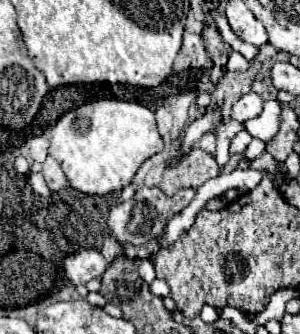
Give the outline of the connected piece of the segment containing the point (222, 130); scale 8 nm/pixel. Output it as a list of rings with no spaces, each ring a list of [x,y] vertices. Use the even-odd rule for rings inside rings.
[[[232,117],[222,119],[222,123],[218,125],[218,129],[216,129],[216,161],[218,161],[220,167],[224,167],[228,163],[228,159],[230,159],[230,151],[228,151],[230,141],[236,135],[236,131],[242,131],[242,129],[244,129],[244,125],[240,121],[232,119]]]

